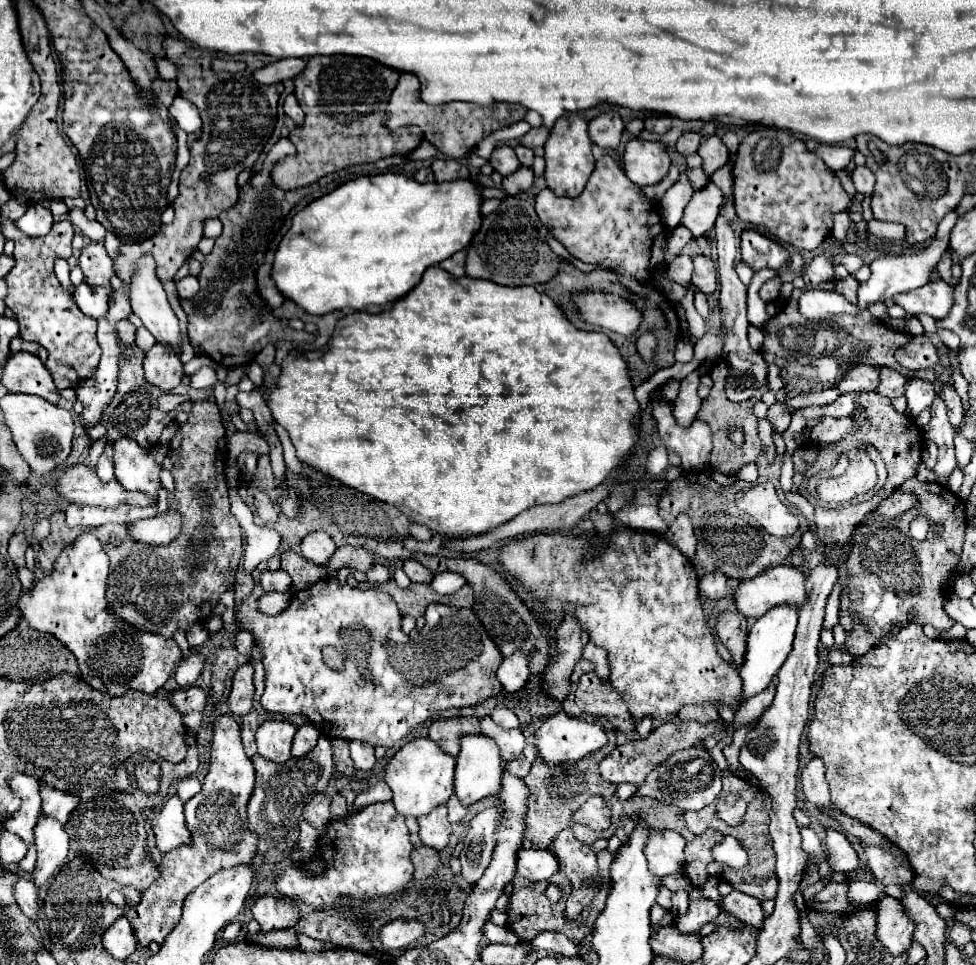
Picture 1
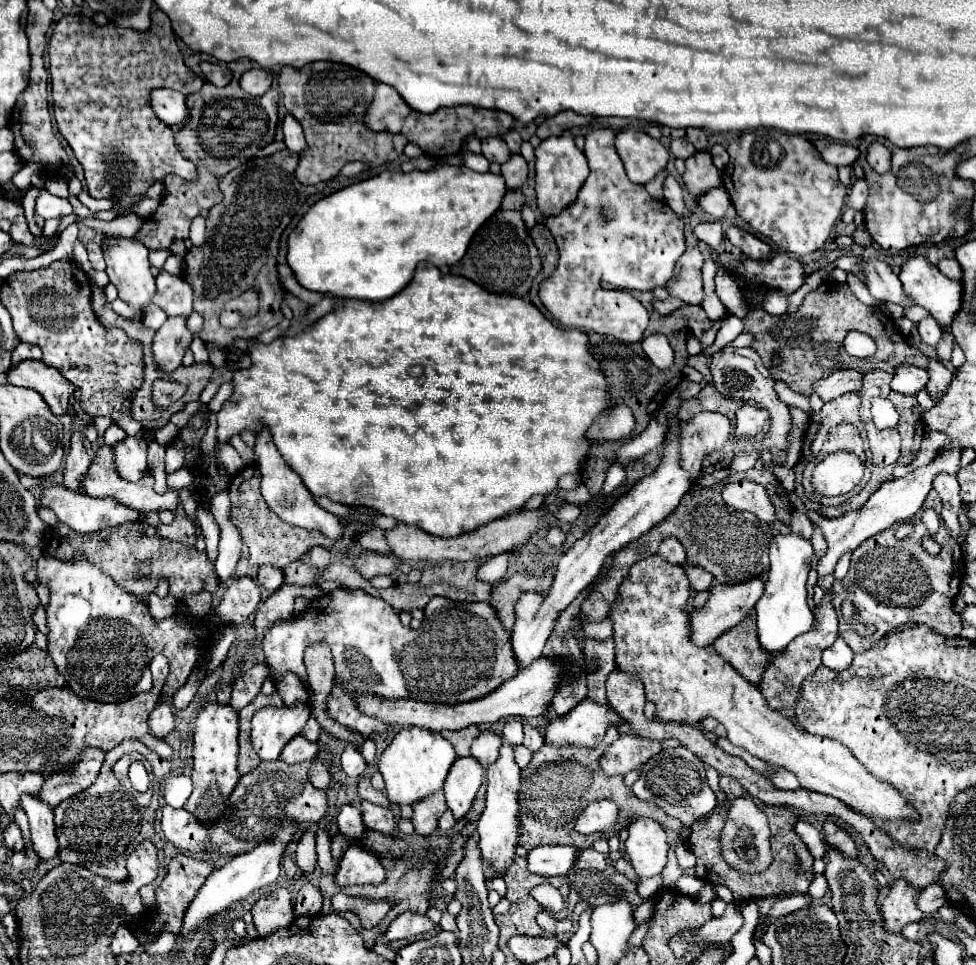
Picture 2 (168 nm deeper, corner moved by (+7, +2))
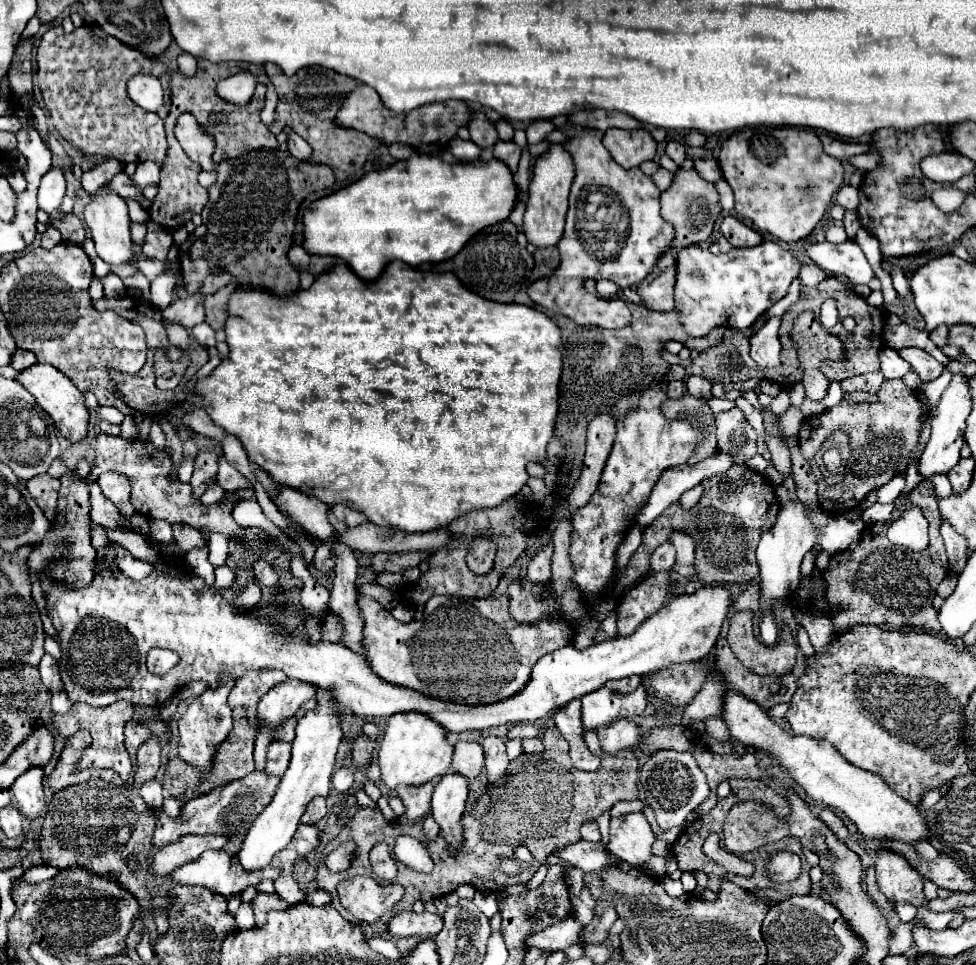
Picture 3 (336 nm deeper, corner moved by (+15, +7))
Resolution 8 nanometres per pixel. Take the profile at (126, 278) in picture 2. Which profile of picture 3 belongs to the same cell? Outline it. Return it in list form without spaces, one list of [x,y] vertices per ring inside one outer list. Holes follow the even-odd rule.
[[[102,184],[92,196],[90,196],[90,202],[86,206],[86,212],[84,212],[84,220],[86,220],[86,226],[90,228],[90,236],[96,244],[96,252],[98,256],[108,262],[108,264],[126,264],[132,256],[132,250],[130,250],[130,218],[128,218],[128,206],[124,202],[122,196],[118,196],[116,192],[112,192],[108,188],[108,184]]]

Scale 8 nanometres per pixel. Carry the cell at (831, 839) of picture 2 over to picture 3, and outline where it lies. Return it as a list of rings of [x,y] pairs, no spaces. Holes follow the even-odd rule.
[[[828,808],[822,810],[822,812],[820,812],[820,820],[822,820],[840,840],[844,840],[844,838],[848,836],[848,828],[844,826],[844,822],[842,822],[832,810],[828,810]]]

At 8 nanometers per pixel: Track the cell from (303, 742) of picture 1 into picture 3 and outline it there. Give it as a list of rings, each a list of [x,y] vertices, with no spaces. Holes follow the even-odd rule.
[[[272,742],[266,758],[266,772],[270,776],[282,776],[288,768],[290,760],[290,744],[288,742]]]

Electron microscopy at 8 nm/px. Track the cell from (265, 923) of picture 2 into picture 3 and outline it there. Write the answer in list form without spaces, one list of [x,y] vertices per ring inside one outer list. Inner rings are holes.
[[[260,892],[254,900],[252,900],[252,908],[254,908],[254,918],[256,918],[256,926],[264,924],[266,914],[270,910],[286,910],[288,902],[282,900],[278,894],[264,894]]]

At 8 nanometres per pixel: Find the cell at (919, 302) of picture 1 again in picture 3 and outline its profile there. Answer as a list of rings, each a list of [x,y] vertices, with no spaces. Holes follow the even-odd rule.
[[[846,240],[842,244],[810,244],[806,248],[806,254],[824,272],[832,276],[844,274],[852,284],[868,284],[874,278],[874,272],[862,248],[854,240]]]

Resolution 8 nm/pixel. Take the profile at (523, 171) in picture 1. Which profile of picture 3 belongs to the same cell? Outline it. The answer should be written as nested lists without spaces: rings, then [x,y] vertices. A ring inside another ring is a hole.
[[[498,140],[494,144],[494,156],[502,162],[506,162],[510,166],[512,172],[518,170],[518,162],[520,162],[520,156],[522,156],[522,148],[516,144],[516,142],[502,142]]]

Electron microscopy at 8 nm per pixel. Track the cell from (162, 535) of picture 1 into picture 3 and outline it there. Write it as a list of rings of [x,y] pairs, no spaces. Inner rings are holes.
[[[174,524],[174,542],[180,546],[184,554],[188,554],[194,548],[206,548],[208,542],[204,534],[188,524]]]

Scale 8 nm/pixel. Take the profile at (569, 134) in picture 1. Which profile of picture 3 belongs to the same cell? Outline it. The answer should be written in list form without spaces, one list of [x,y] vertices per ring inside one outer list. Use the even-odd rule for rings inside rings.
[[[554,144],[554,146],[550,146],[550,150],[546,154],[542,154],[536,160],[536,166],[532,172],[534,172],[534,176],[530,182],[530,198],[526,204],[522,230],[524,230],[524,236],[528,238],[528,242],[536,248],[556,246],[560,236],[564,234],[568,194],[570,194],[570,186],[574,180],[574,160],[560,144]]]

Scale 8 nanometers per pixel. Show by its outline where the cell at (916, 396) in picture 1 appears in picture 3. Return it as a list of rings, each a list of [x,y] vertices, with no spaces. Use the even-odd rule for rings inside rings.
[[[884,348],[884,352],[880,352],[880,370],[886,380],[894,380],[894,378],[902,378],[912,368],[906,364],[906,360],[902,360],[896,354],[894,348]]]

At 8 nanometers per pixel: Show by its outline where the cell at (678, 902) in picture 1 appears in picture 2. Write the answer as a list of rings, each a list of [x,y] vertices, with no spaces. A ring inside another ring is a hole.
[[[681,841],[670,845],[670,849],[668,851],[668,862],[666,867],[664,867],[664,871],[660,873],[660,877],[662,877],[662,881],[664,881],[664,889],[670,889],[670,887],[676,887],[676,881],[682,877],[682,867],[678,865],[677,859],[675,857],[675,849],[680,844]]]

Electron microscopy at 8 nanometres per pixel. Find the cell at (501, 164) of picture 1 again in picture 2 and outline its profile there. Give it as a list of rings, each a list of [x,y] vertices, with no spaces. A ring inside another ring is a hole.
[[[488,137],[482,141],[482,155],[488,159],[488,161],[494,161],[494,163],[500,163],[502,161],[508,161],[508,157],[512,155],[506,141],[502,137]]]

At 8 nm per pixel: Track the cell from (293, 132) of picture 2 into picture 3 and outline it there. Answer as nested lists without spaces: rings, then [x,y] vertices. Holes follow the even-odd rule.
[[[284,128],[284,132],[288,132],[288,148],[290,148],[290,154],[296,158],[296,160],[310,160],[312,156],[312,148],[308,146],[308,142],[304,138],[300,138],[296,132],[292,134],[290,128]]]

